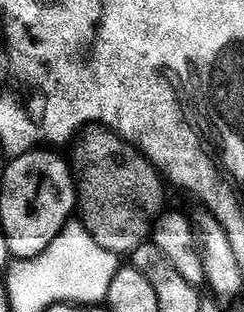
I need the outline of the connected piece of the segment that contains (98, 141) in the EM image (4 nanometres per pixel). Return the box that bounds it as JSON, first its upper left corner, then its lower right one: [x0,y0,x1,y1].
[72,126,164,258]

